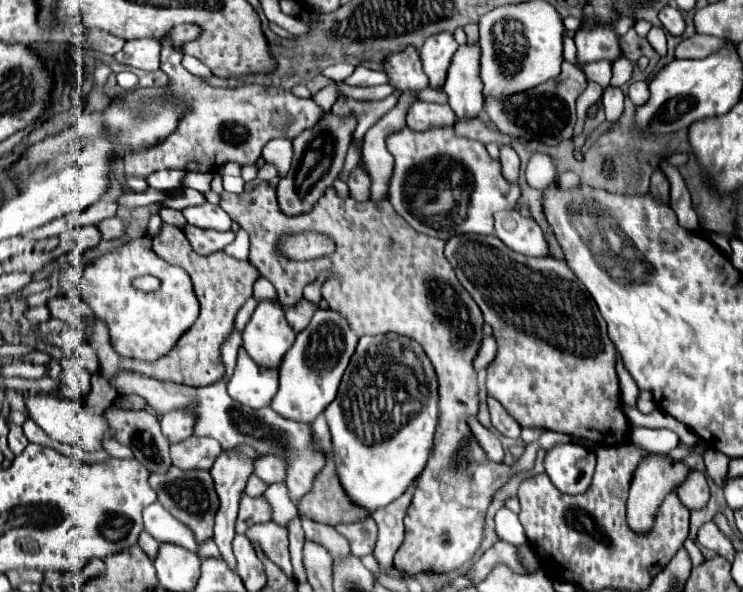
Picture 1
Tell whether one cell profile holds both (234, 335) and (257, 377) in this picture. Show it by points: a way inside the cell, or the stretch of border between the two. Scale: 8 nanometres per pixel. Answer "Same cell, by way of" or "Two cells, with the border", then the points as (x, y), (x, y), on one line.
Two cells, with the border (226, 383), (229, 383), (229, 380), (233, 375), (237, 361), (237, 352), (239, 351), (239, 348), (242, 345)

